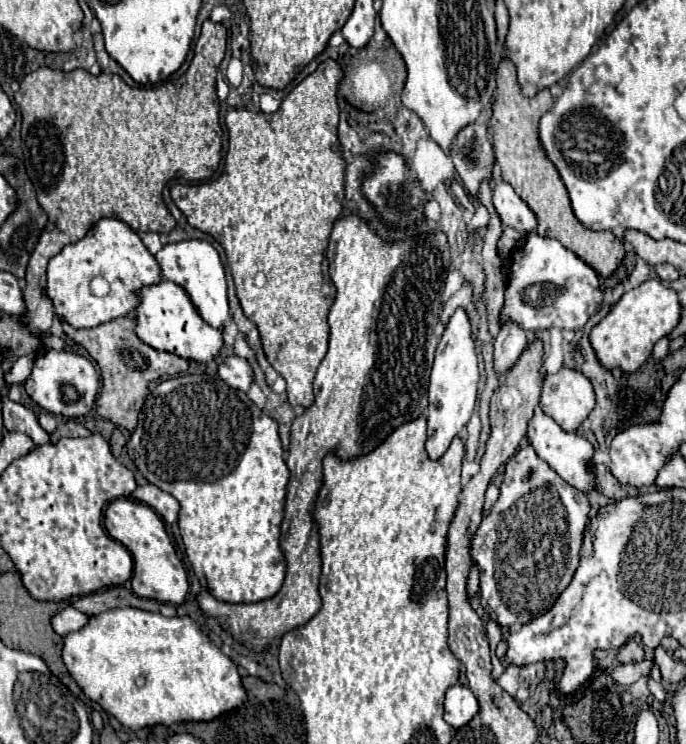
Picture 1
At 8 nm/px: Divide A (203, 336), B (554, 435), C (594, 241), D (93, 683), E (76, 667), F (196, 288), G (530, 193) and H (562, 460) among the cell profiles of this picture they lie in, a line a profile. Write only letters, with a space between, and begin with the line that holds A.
A
B H
C G
D E
F

